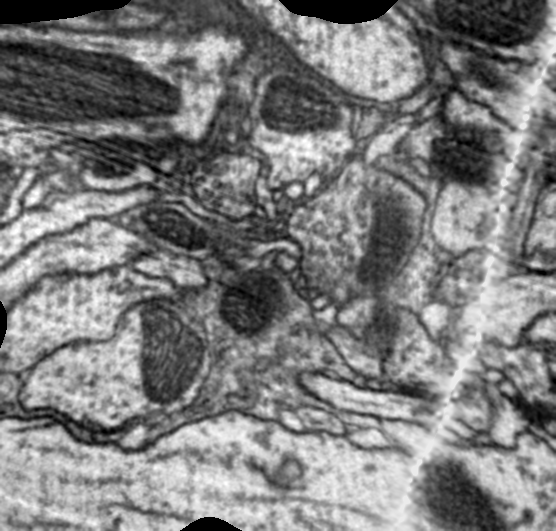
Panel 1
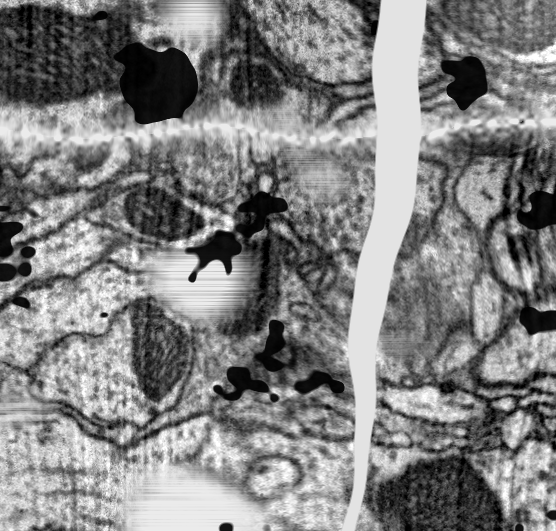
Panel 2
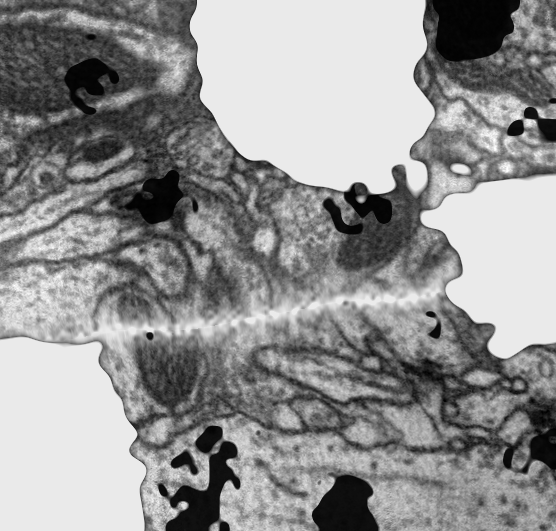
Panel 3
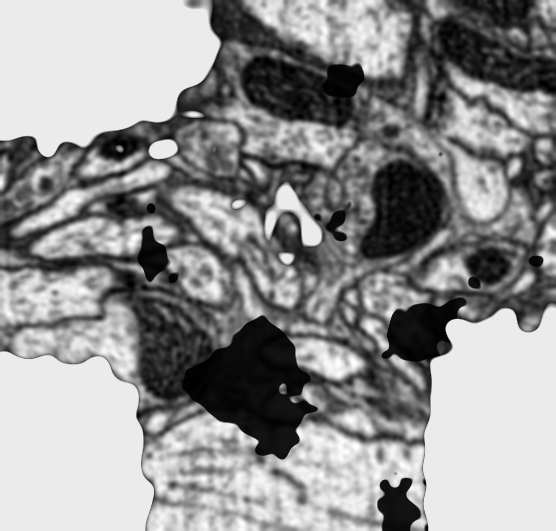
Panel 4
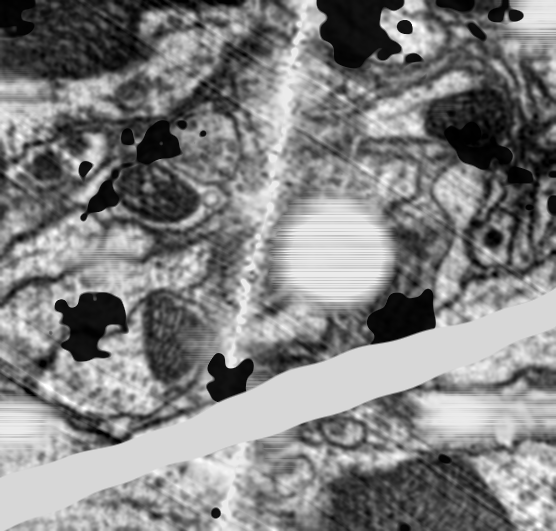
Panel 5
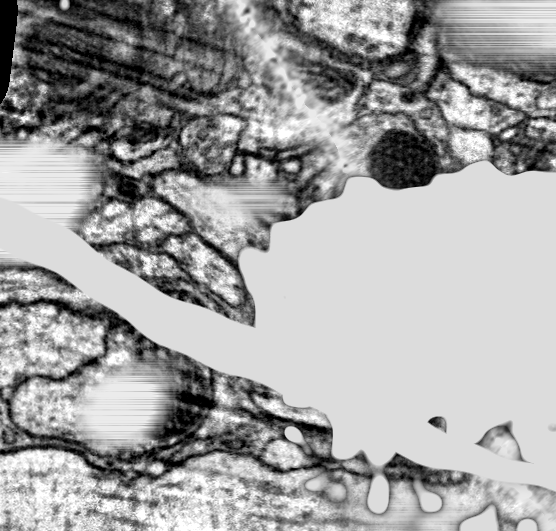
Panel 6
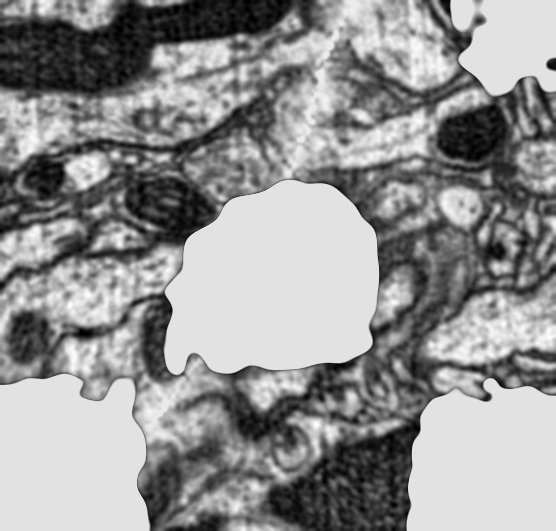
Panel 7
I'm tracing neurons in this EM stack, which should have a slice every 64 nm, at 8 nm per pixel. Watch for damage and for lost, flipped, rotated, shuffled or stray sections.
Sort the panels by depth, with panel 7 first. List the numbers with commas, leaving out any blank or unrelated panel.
7, 5, 2, 1, 3, 4, 6

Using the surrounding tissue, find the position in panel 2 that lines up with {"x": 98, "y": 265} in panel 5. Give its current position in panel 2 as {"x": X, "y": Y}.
{"x": 94, "y": 268}

